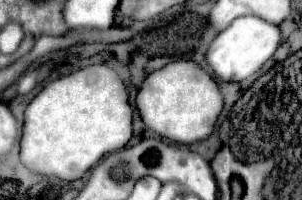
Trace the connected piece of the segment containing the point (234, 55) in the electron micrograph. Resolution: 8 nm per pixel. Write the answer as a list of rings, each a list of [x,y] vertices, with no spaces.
[[[238,17],[232,21],[228,29],[218,33],[218,37],[212,41],[206,59],[208,65],[214,71],[214,77],[220,81],[242,81],[260,71],[260,67],[276,53],[280,45],[280,29],[278,25],[272,25],[268,21],[262,21],[260,17]]]

